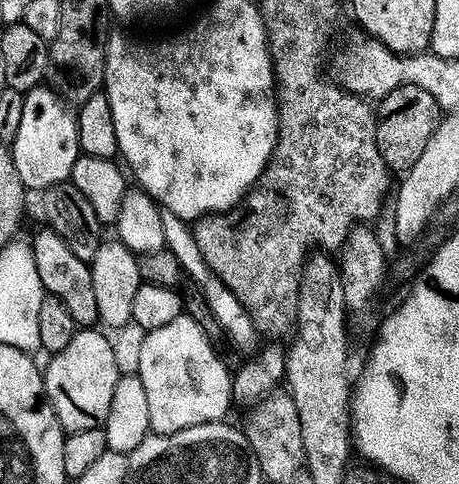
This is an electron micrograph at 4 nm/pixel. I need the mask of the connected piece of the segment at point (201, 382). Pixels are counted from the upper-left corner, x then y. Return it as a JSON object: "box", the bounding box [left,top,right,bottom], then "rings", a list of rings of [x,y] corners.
{"box":[137,314,233,434],"rings":[[[188,314],[146,333],[141,343],[137,374],[141,382],[145,382],[149,422],[151,432],[155,434],[185,430],[193,424],[222,421],[227,407],[233,404],[232,373],[227,373],[206,330]]]}

